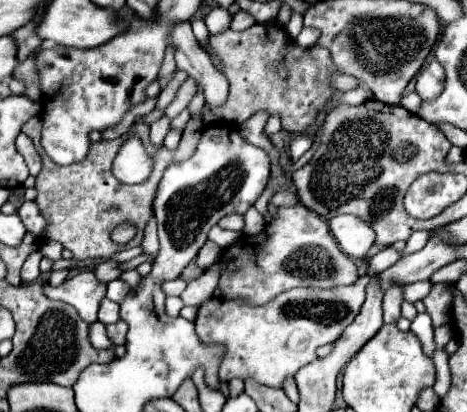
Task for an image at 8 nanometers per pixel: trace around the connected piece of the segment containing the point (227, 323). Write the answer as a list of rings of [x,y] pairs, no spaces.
[[[363,275],[363,277],[359,277],[357,285],[351,285],[351,287],[291,289],[291,291],[277,295],[273,301],[269,301],[261,307],[247,305],[245,301],[219,301],[217,297],[213,297],[197,307],[197,319],[195,319],[197,335],[203,341],[221,343],[227,347],[227,353],[225,353],[221,367],[219,367],[219,379],[223,383],[229,383],[231,379],[239,377],[243,381],[253,379],[261,385],[281,389],[281,385],[287,377],[295,377],[295,373],[303,365],[309,365],[315,359],[319,359],[315,353],[317,347],[327,345],[327,343],[335,343],[339,339],[339,335],[345,331],[345,327],[355,319],[355,315],[361,309],[363,301],[365,301],[365,285],[367,283],[369,283],[369,277]]]

